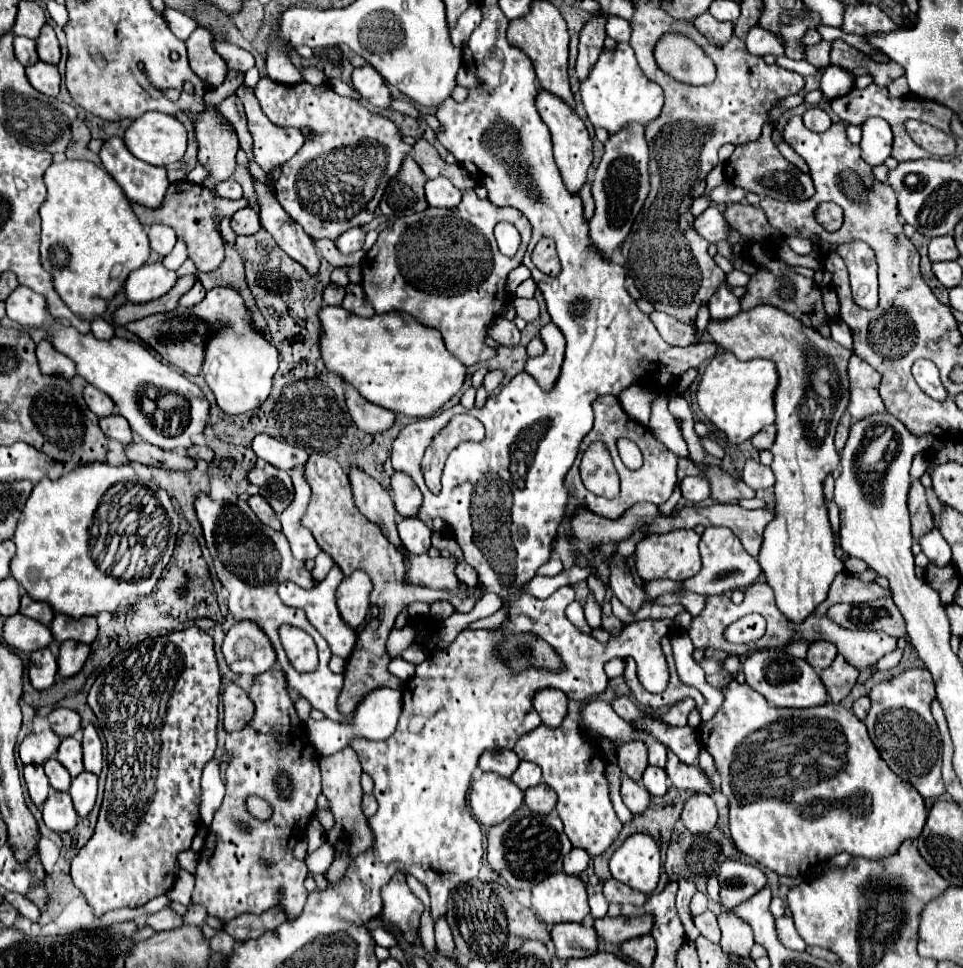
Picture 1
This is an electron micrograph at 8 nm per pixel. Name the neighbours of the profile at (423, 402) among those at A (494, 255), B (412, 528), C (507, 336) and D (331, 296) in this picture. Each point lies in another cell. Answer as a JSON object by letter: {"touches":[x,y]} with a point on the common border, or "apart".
{"A":{"touches":[428,326]},"B":"apart","C":"apart","D":{"touches":[332,305]}}

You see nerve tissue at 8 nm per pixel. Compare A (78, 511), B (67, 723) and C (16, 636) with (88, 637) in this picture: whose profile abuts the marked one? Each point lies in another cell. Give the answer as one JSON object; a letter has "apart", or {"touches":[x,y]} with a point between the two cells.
{"A":{"touches":[70,616]},"B":"apart","C":{"touches":[51,631]}}

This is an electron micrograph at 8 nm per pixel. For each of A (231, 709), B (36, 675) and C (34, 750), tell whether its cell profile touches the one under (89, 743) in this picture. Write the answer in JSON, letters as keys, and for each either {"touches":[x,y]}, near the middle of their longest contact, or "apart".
{"A":"apart","B":"apart","C":"apart"}

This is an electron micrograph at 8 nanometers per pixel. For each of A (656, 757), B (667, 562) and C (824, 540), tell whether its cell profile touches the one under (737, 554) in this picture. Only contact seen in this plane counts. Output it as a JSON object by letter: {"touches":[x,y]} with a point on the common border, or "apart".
{"A":"apart","B":{"touches":[689,576]},"C":{"touches":[760,565]}}

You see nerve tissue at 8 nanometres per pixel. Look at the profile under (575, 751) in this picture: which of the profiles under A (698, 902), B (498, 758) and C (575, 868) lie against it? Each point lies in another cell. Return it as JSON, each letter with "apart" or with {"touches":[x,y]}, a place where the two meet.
{"A":"apart","B":{"touches":[516,754]},"C":{"touches":[584,850]}}

